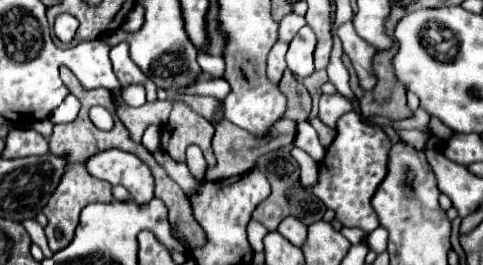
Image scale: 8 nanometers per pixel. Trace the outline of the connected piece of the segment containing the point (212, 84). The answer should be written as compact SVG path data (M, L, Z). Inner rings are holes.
M217 79L217 81L197 81L197 85L193 83L193 85L189 85L189 87L183 87L183 89L179 89L177 91L179 95L211 95L211 97L215 97L215 99L223 99L223 97L227 97L227 93L229 93L229 85L225 83L225 81L221 81L221 79Z

